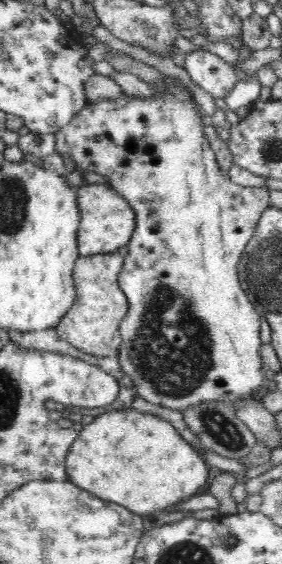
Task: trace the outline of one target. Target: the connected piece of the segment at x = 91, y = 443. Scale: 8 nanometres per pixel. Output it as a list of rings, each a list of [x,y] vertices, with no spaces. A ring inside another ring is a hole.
[[[132,407],[128,410],[106,410],[92,423],[85,424],[75,438],[65,461],[67,479],[101,499],[125,505],[137,515],[159,513],[169,509],[170,505],[195,496],[209,477],[209,467],[203,456],[183,439],[169,421],[153,413],[142,413]]]

